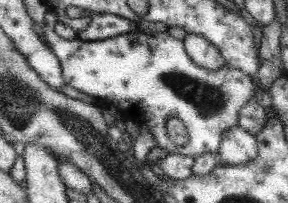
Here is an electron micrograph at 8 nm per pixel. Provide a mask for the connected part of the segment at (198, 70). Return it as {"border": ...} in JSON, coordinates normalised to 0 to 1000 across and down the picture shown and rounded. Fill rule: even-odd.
{"border":[[[160,103],[149,133],[156,133],[153,202],[198,276],[226,409],[358,502],[358,517],[392,507],[417,552],[458,542],[486,557],[507,581],[507,611],[538,680],[542,714],[559,734],[580,734],[587,759],[656,764],[681,778],[726,744],[760,778],[767,680],[802,631],[830,616],[837,532],[882,493],[889,424],[882,379],[788,320],[767,340],[705,340],[649,271],[635,202],[608,192],[580,153],[507,167],[476,148],[361,197],[288,202],[274,182],[247,197],[215,187],[191,158],[188,128],[163,118]],[[587,576],[615,576],[642,606],[656,655],[656,700],[642,714],[622,719],[587,680],[580,621],[573,621]]]}

